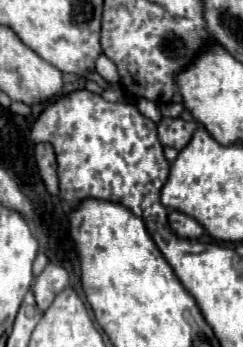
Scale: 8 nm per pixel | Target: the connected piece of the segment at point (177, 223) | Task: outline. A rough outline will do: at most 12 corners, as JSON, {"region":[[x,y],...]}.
{"region":[[180,211],[168,213],[170,229],[182,239],[204,233],[196,219]]}

